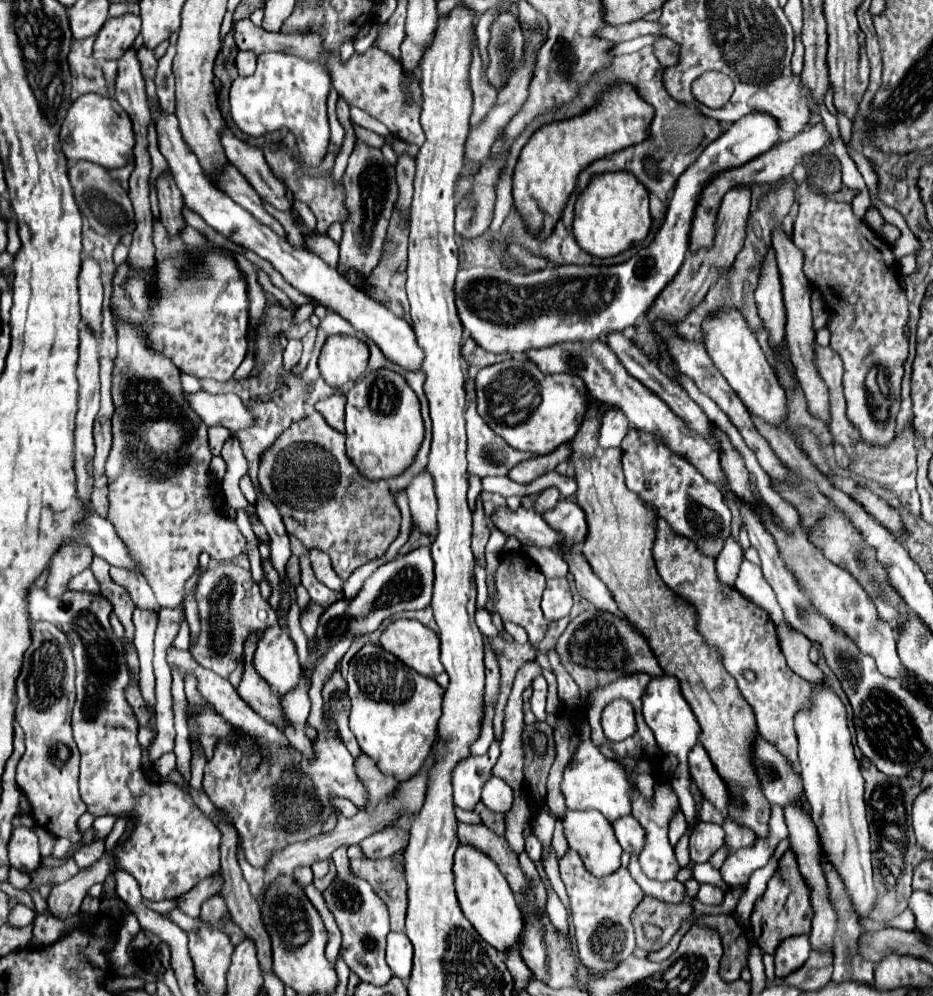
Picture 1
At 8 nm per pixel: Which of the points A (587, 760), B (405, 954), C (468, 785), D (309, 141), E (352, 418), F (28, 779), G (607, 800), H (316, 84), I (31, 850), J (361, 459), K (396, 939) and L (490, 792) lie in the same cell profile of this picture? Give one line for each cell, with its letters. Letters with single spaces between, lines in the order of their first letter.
A G
B K
C
D H
E J
F
I
L

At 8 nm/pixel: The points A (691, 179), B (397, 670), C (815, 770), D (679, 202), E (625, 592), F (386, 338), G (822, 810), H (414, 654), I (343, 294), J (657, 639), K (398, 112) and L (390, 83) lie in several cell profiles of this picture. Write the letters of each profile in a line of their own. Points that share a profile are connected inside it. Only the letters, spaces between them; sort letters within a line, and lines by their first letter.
A D
B
C G
E J
F I
H
K L

